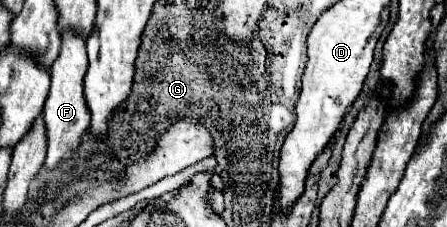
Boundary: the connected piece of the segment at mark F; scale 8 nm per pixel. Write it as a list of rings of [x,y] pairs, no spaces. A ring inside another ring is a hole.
[[[67,29],[63,33],[59,57],[55,59],[55,65],[51,65],[51,91],[43,107],[43,115],[47,123],[47,159],[45,159],[47,169],[55,169],[61,161],[69,159],[75,153],[81,135],[89,127],[91,113],[87,109],[87,101],[83,93],[85,71],[87,71],[85,41],[77,29]]]

